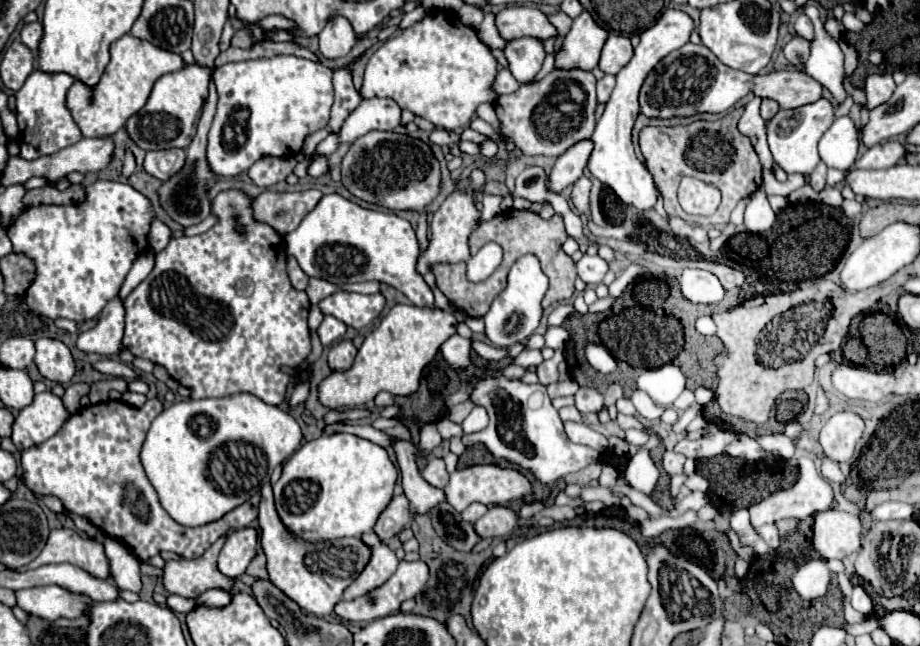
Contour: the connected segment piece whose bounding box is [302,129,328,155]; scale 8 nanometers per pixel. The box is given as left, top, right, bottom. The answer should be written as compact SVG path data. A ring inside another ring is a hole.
M320 129L320 131L312 133L312 135L308 135L308 137L306 137L306 141L304 141L302 153L304 153L304 155L306 155L306 153L312 153L312 151L316 149L316 145L318 145L326 135L328 135L328 131L326 131L326 129Z

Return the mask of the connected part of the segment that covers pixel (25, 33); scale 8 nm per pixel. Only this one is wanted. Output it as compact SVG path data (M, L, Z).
M38 21L24 25L22 31L20 31L20 39L28 49L32 49L36 53L38 51L38 43L42 41L42 25Z

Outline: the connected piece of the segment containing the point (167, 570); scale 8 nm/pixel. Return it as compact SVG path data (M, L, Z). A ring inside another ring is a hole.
M220 537L210 549L206 549L200 559L166 561L162 579L168 593L196 599L208 589L230 591L234 587L234 579L222 575L216 567L218 551L222 549L222 545L224 545L224 537Z

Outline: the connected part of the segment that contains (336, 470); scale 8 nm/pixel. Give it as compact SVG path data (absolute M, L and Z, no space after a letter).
M334 433L320 435L304 443L282 467L282 475L274 485L276 511L282 523L290 529L290 533L306 539L306 541L332 541L340 537L360 537L370 533L378 515L386 509L394 495L394 485L398 479L398 469L390 461L388 451L368 439L350 435L350 433Z

